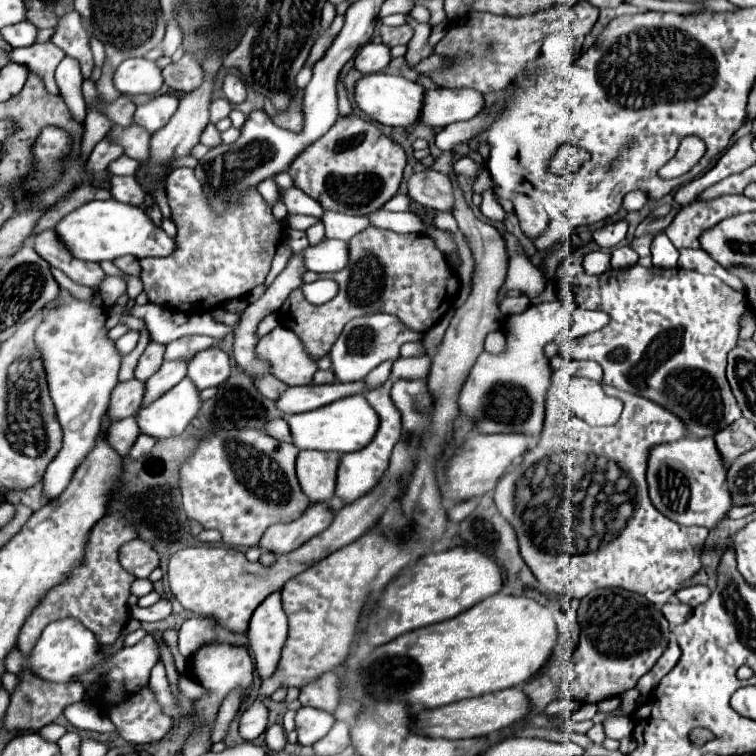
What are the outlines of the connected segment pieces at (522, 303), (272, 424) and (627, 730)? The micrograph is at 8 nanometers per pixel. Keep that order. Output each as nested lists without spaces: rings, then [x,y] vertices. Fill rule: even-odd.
[[[518,295],[518,297],[506,297],[500,303],[500,311],[504,315],[514,315],[514,313],[522,313],[526,307],[530,305],[530,299],[526,295]]]
[[[274,419],[274,421],[268,421],[264,425],[264,433],[268,433],[270,437],[278,439],[278,441],[292,441],[290,437],[290,429],[288,429],[288,423],[284,419]]]
[[[608,715],[602,723],[606,737],[610,739],[622,739],[628,737],[634,729],[634,721],[630,717],[618,717],[618,715]]]

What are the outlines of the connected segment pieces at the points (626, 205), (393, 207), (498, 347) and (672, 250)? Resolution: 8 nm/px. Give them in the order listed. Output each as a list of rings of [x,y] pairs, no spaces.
[[[632,191],[632,193],[628,193],[628,195],[624,197],[622,209],[624,209],[626,213],[638,211],[638,209],[642,209],[646,203],[648,203],[648,199],[646,199],[646,195],[644,195],[642,191]]]
[[[398,193],[390,201],[386,201],[386,205],[382,209],[386,209],[386,211],[410,211],[410,203],[408,203],[406,195]]]
[[[488,333],[484,341],[484,349],[490,353],[500,353],[504,349],[504,335],[502,333]]]
[[[658,233],[652,241],[652,263],[658,267],[676,267],[678,249],[664,233]]]

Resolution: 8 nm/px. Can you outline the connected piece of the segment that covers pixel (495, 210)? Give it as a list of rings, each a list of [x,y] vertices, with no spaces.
[[[490,189],[490,191],[484,191],[482,193],[482,197],[484,197],[484,201],[482,201],[482,205],[480,205],[480,211],[488,217],[488,219],[494,219],[494,221],[504,221],[504,209],[502,209],[502,205],[498,203],[498,199],[496,199],[496,191],[494,189]]]

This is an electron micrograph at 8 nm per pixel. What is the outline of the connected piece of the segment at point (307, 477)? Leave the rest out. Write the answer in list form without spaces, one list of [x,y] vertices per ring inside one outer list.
[[[300,451],[296,459],[296,475],[302,487],[302,493],[312,503],[330,501],[336,487],[336,469],[340,453],[324,451]]]

